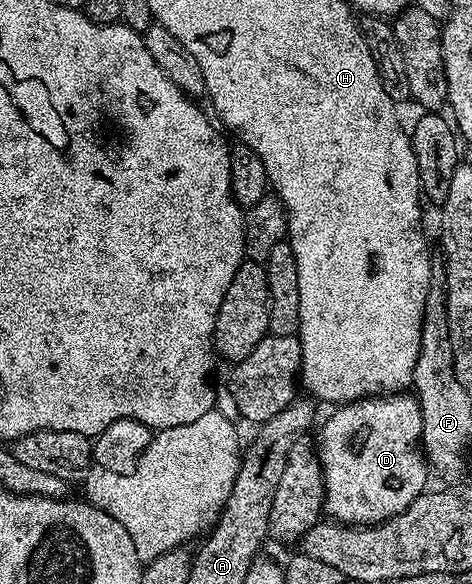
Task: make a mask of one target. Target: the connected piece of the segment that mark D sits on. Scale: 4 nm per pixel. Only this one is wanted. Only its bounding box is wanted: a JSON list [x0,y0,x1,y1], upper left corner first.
[318,393,430,527]

